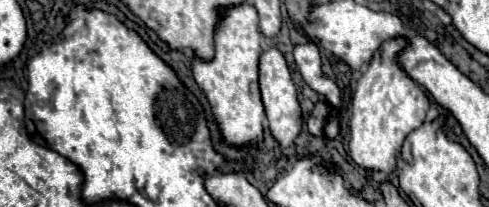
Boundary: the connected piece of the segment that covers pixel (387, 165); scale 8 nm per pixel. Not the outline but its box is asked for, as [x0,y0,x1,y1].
[350,36,430,174]

